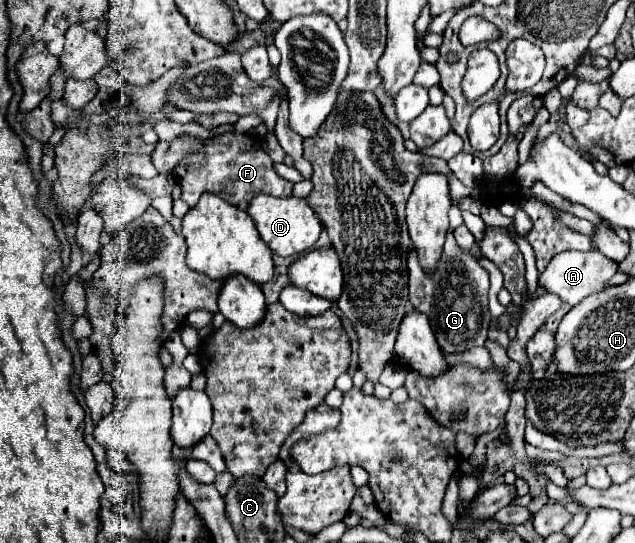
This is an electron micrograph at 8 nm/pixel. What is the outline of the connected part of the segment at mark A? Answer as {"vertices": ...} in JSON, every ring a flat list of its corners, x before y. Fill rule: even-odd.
{"vertices":[[567,250,557,254,549,266,539,274,539,286,545,292,551,292,559,296,563,302,575,306,579,304,585,296,599,292,607,286,607,282,615,276,617,272,617,262,605,258,599,250,589,250,589,252,577,252,577,250]]}

